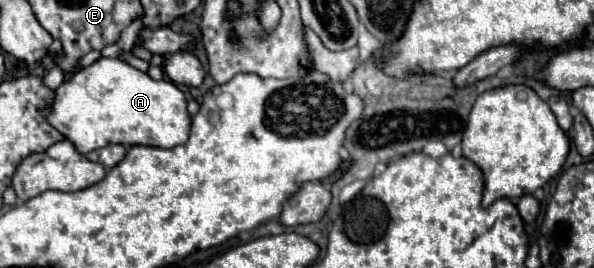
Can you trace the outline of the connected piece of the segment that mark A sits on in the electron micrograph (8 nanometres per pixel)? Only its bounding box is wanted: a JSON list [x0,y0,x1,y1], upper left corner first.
[43,58,191,154]

